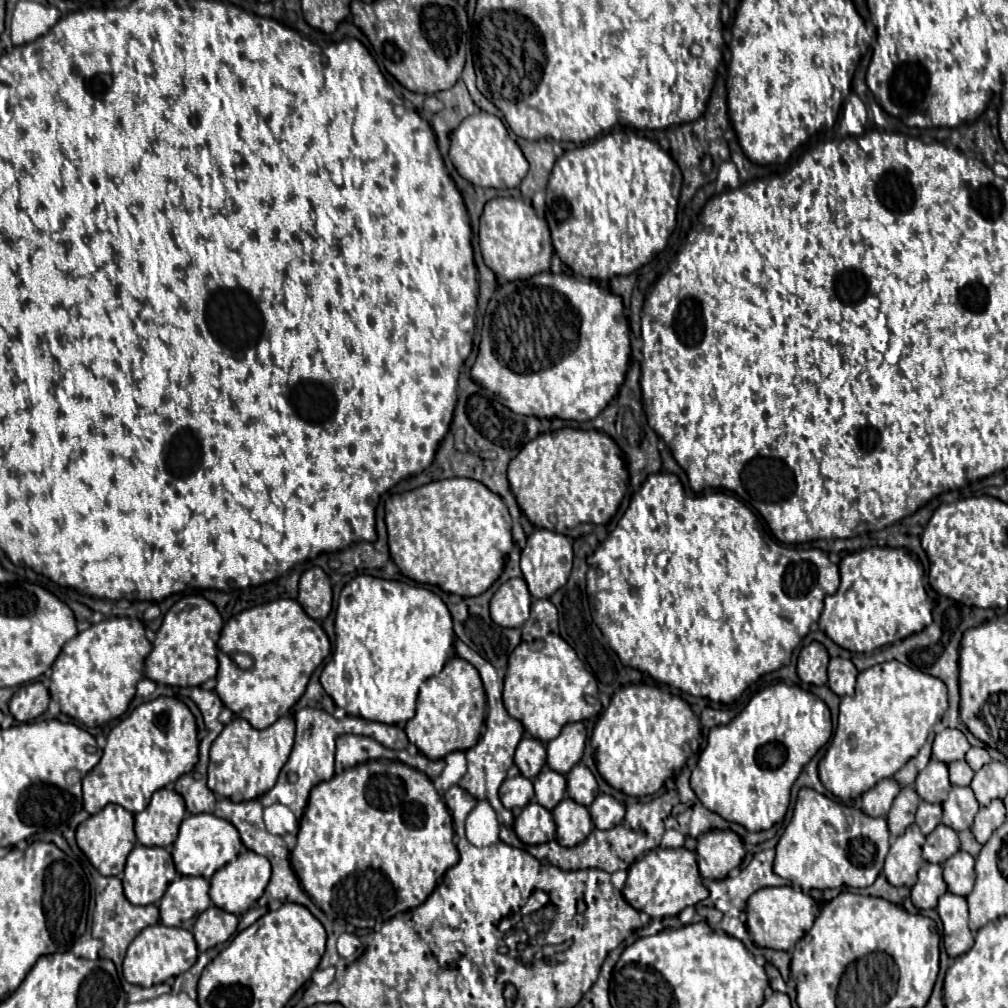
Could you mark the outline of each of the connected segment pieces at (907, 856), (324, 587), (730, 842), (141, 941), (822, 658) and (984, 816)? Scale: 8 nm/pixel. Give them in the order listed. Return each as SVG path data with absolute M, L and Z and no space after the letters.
M912 823L904 835L894 839L884 863L884 875L892 885L912 887L916 883L916 873L924 863L922 859L924 841L926 837L922 835L916 823Z
M312 567L306 573L302 573L300 589L298 589L298 603L316 621L322 621L330 613L332 585L328 575L320 567Z
M730 829L698 835L696 857L702 877L724 879L730 871L741 865L744 855L743 840Z
M162 923L146 927L128 947L124 959L124 977L128 983L152 987L156 983L164 983L170 977L178 977L188 971L198 957L198 949L194 945L194 935L180 927L166 927Z
M812 641L810 645L802 647L798 655L798 677L804 683L812 685L826 685L826 669L828 669L828 651L822 643Z
M1000 799L992 801L988 807L980 807L976 819L974 819L974 825L972 825L972 833L974 837L978 839L978 843L986 843L992 835L992 831L996 827L1000 827L1006 819L1006 813L1004 813L1004 803Z

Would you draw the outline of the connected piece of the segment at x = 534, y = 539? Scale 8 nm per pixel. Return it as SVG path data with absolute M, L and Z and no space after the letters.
M534 529L534 533L528 537L526 547L522 549L522 559L520 559L522 575L528 583L530 595L534 599L546 599L550 597L556 589L566 585L568 575L572 570L572 541L564 537L562 533L548 531L548 529Z

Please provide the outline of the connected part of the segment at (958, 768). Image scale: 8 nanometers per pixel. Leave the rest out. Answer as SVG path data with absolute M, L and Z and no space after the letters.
M952 761L950 767L950 781L954 785L970 785L974 771L970 769L970 765L966 761Z

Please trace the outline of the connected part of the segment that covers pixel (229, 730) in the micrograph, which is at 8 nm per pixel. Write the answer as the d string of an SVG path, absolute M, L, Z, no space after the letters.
M236 717L212 743L208 787L216 795L228 797L232 801L248 801L264 795L268 789L274 787L280 769L290 757L294 745L294 729L296 723L292 717L280 717L266 729L254 729L246 719Z

